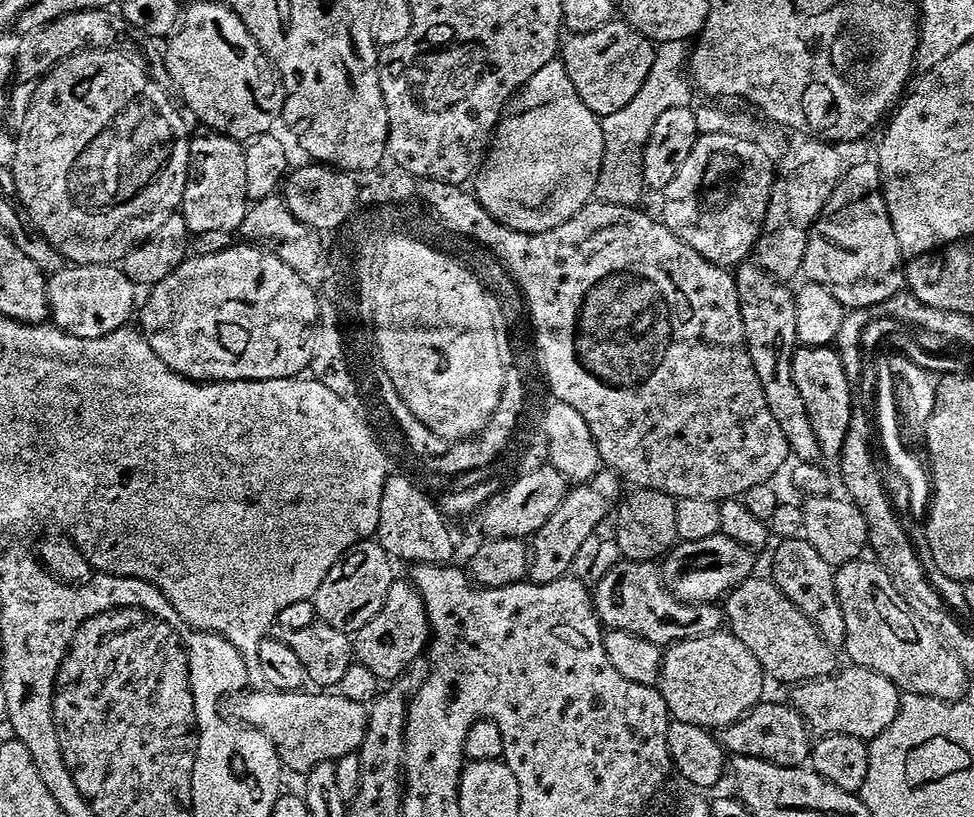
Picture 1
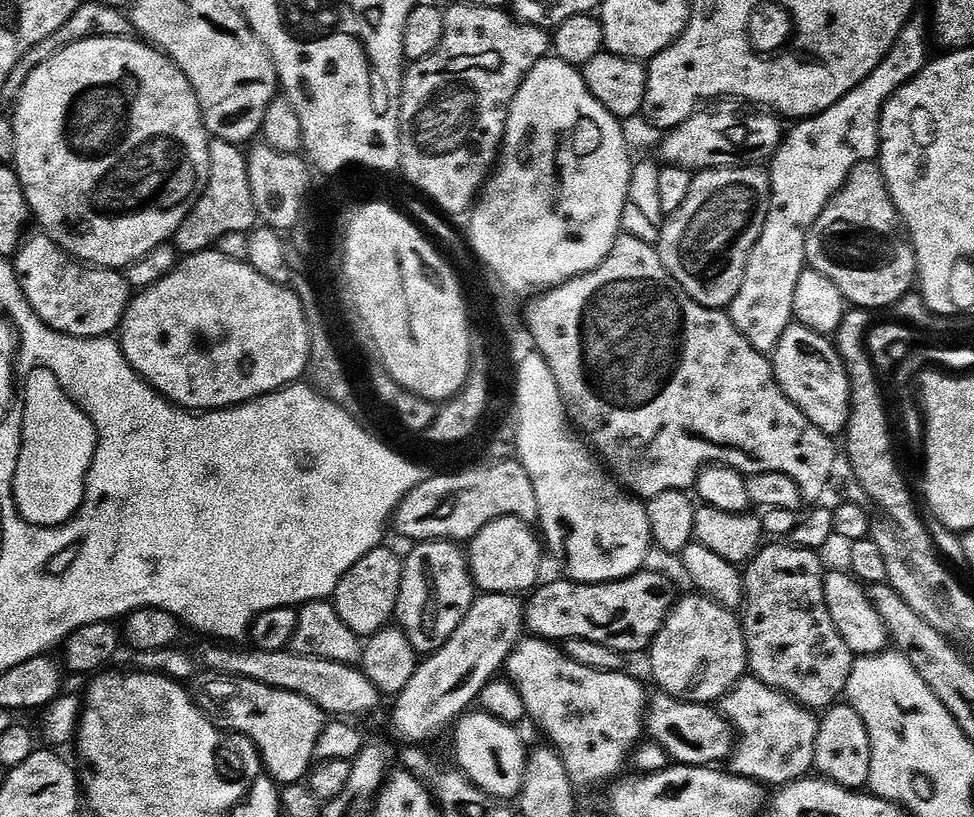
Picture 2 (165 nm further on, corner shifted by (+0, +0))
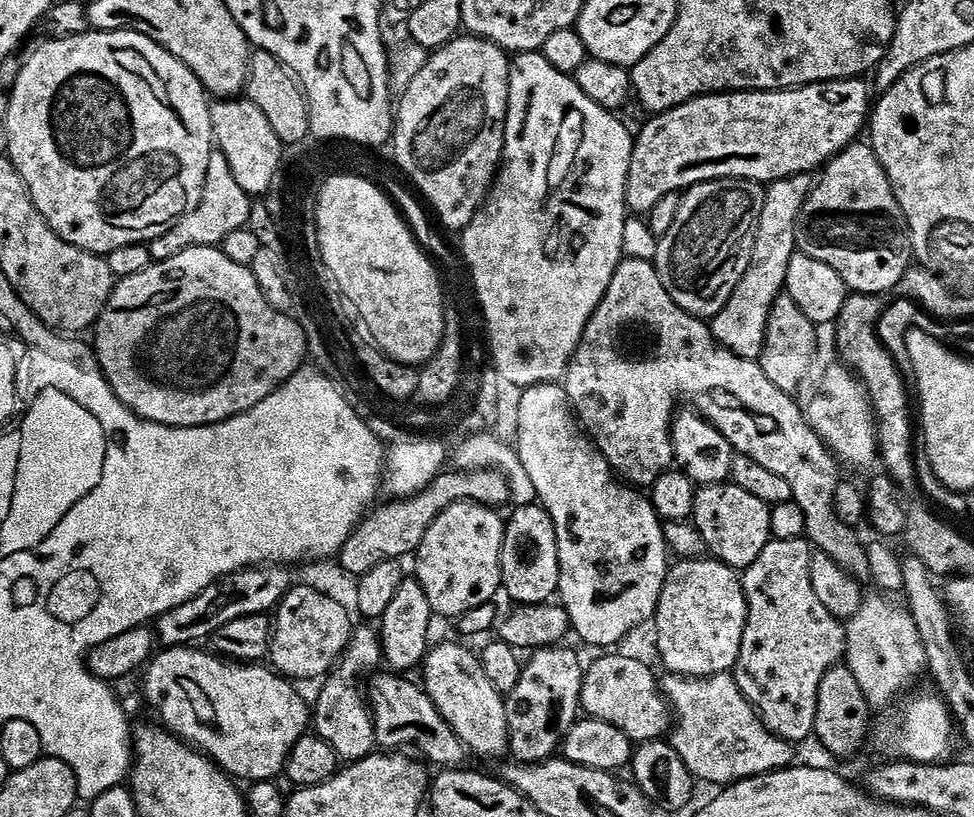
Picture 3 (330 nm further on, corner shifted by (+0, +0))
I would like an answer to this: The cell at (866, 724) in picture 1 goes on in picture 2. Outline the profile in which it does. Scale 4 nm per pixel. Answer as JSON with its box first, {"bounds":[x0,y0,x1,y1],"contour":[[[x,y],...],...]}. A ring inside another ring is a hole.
{"bounds":[722,674,818,786],"contour":[[[751,674],[745,675],[743,680],[740,680],[724,695],[722,711],[724,719],[732,723],[735,735],[738,737],[730,757],[730,768],[736,775],[756,780],[765,786],[771,786],[771,784],[783,786],[791,784],[794,780],[803,780],[813,771],[811,754],[816,744],[818,727],[818,716],[815,711],[796,703],[791,696],[784,695],[776,688],[766,686]]]}

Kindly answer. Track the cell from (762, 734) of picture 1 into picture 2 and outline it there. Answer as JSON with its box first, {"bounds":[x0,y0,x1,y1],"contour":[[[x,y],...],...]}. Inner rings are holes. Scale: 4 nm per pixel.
{"bounds":[646,694,734,766],"contour":[[[656,694],[651,697],[646,713],[646,732],[655,743],[664,748],[669,761],[690,766],[720,766],[731,757],[734,747],[734,729],[732,723],[724,719],[723,711],[707,704],[691,704],[685,700],[675,700],[673,696]]]}

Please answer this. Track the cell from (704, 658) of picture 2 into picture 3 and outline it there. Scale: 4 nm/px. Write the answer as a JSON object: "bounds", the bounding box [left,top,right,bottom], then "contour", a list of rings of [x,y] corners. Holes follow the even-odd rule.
{"bounds":[654,558,748,678],"contour":[[[715,558],[677,559],[669,567],[668,577],[664,579],[654,619],[658,626],[659,663],[668,667],[669,673],[689,678],[703,678],[732,672],[738,660],[742,634],[748,621],[748,599],[744,597],[744,581],[738,575],[737,569]]]}

